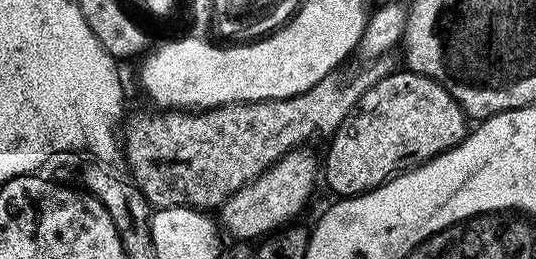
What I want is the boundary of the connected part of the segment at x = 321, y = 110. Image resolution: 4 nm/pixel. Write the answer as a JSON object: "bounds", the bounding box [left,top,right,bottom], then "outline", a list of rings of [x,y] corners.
{"bounds":[123,55,395,210],"outline":[[[392,55],[380,56],[362,63],[354,76],[341,80],[336,71],[327,74],[311,90],[298,96],[282,100],[260,100],[254,104],[225,104],[221,108],[204,110],[165,110],[161,116],[152,116],[141,112],[124,121],[123,147],[128,171],[133,171],[136,187],[154,209],[169,207],[189,207],[202,210],[217,210],[238,190],[252,184],[256,176],[261,176],[272,164],[279,162],[288,152],[305,146],[308,140],[317,140],[320,136],[332,137],[337,127],[343,123],[356,108],[359,98],[375,82],[395,71]]]}

